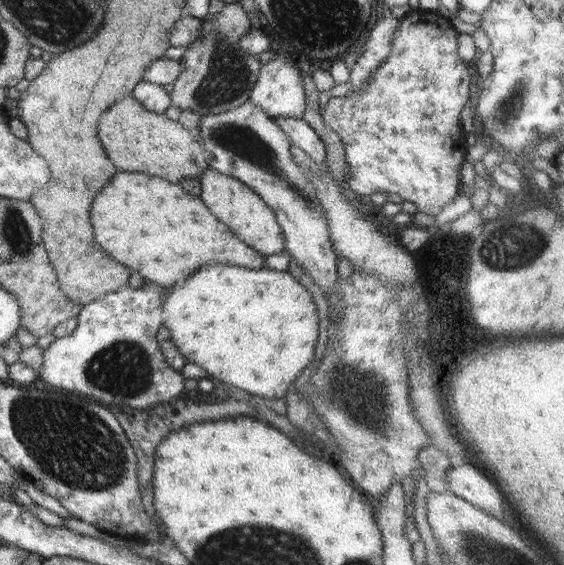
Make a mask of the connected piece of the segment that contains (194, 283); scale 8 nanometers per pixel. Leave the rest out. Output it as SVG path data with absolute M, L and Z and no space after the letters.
M204 265L188 281L170 287L163 302L164 325L169 329L172 343L188 362L201 367L210 379L224 382L259 395L268 402L284 398L294 386L294 380L314 357L314 343L318 339L318 309L305 286L288 271L270 268L244 269L234 265Z

